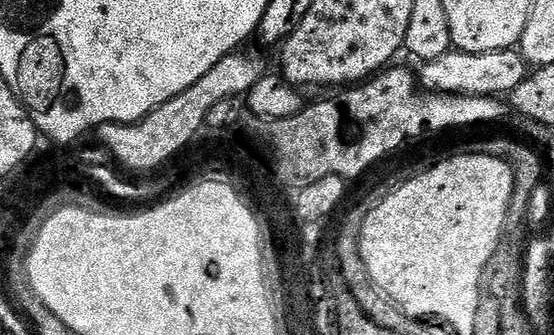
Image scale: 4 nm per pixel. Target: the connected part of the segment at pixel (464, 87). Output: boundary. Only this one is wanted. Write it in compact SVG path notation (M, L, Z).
M515 48L489 53L451 51L427 62L422 69L419 70L418 81L425 90L434 93L465 93L471 97L510 95L528 78L530 72L528 62Z

